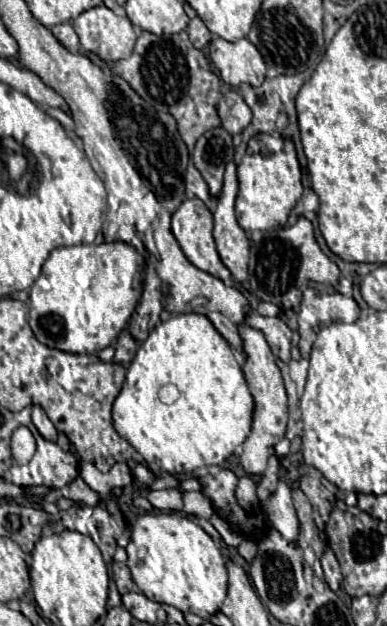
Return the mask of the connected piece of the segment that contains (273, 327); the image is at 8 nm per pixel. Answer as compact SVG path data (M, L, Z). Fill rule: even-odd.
M250 313L248 319L246 319L246 325L250 325L252 329L258 329L264 333L272 353L284 361L284 363L290 363L292 357L290 357L290 337L292 337L292 331L288 329L288 325L278 319L278 317L262 317L258 313Z

